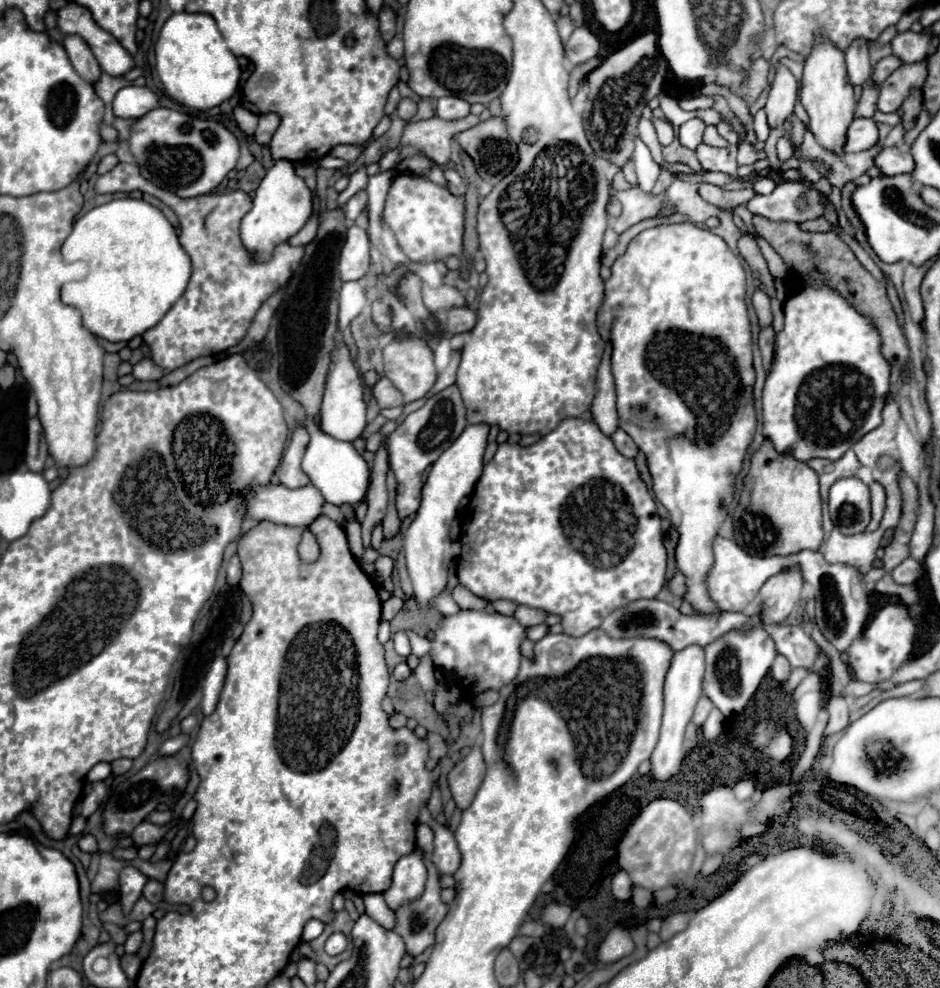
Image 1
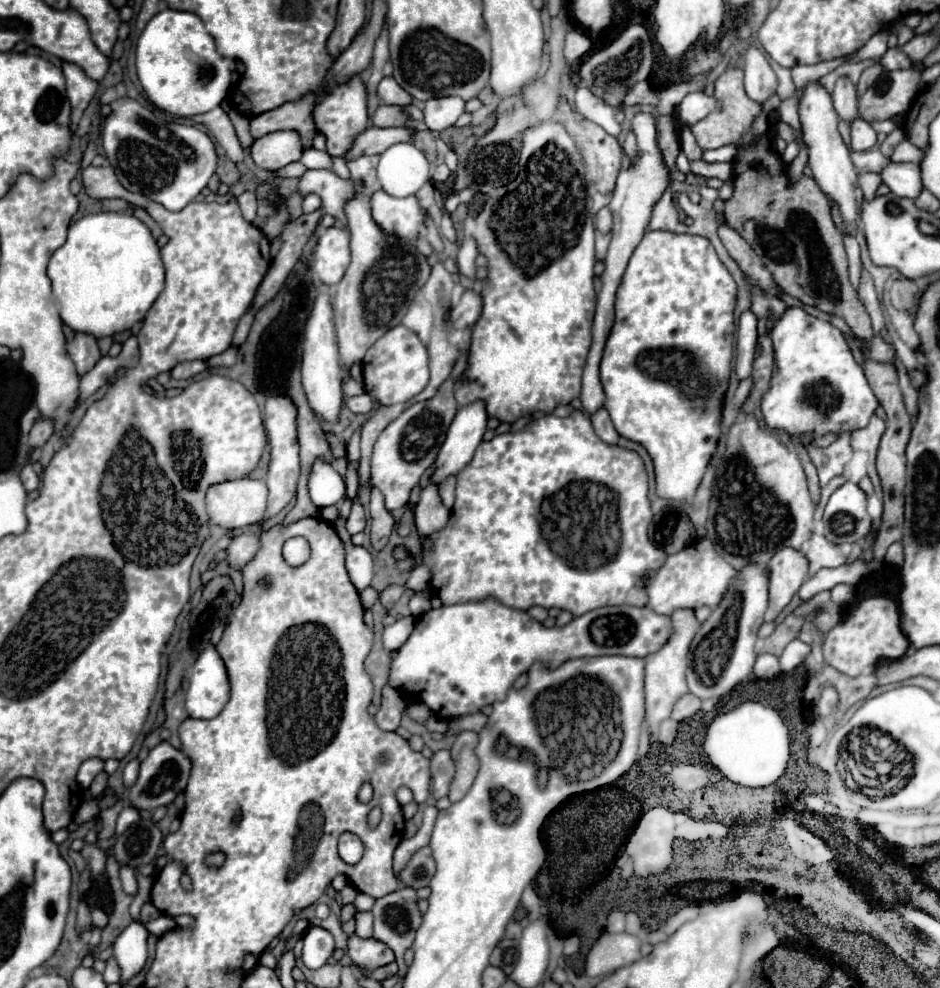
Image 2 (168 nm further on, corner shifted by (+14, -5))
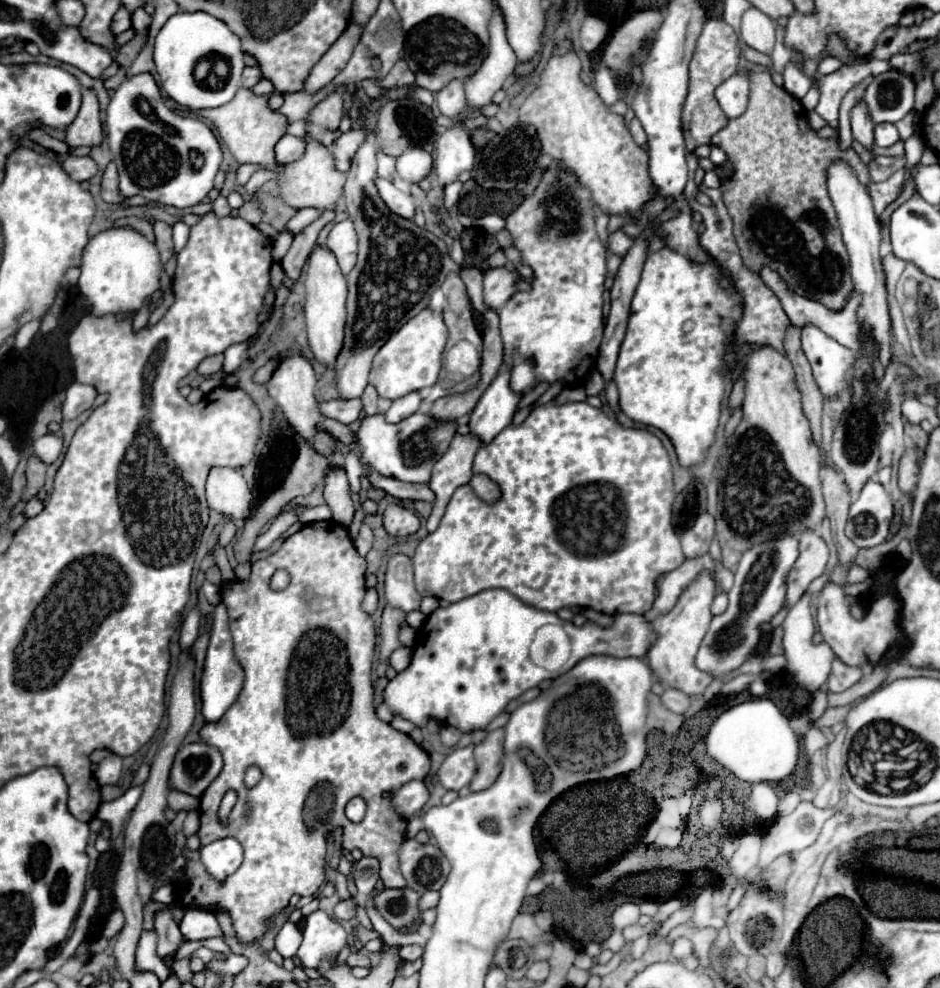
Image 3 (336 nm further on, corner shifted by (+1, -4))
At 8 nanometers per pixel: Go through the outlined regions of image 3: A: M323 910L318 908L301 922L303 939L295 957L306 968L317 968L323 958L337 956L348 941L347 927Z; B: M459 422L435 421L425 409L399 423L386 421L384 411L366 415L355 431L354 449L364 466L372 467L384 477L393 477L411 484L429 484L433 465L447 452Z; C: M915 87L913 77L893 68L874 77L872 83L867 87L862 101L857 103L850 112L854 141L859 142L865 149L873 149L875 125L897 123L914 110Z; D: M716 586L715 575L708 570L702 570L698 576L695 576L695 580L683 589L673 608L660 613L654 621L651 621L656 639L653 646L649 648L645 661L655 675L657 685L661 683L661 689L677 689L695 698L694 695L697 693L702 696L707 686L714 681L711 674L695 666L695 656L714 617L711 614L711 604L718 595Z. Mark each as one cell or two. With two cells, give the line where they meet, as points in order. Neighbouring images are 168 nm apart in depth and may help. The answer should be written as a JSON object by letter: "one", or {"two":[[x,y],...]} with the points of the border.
{"A":"one","B":"one","C":{"two":[[861,101],[866,106],[868,115],[875,124]]},"D":"one"}

